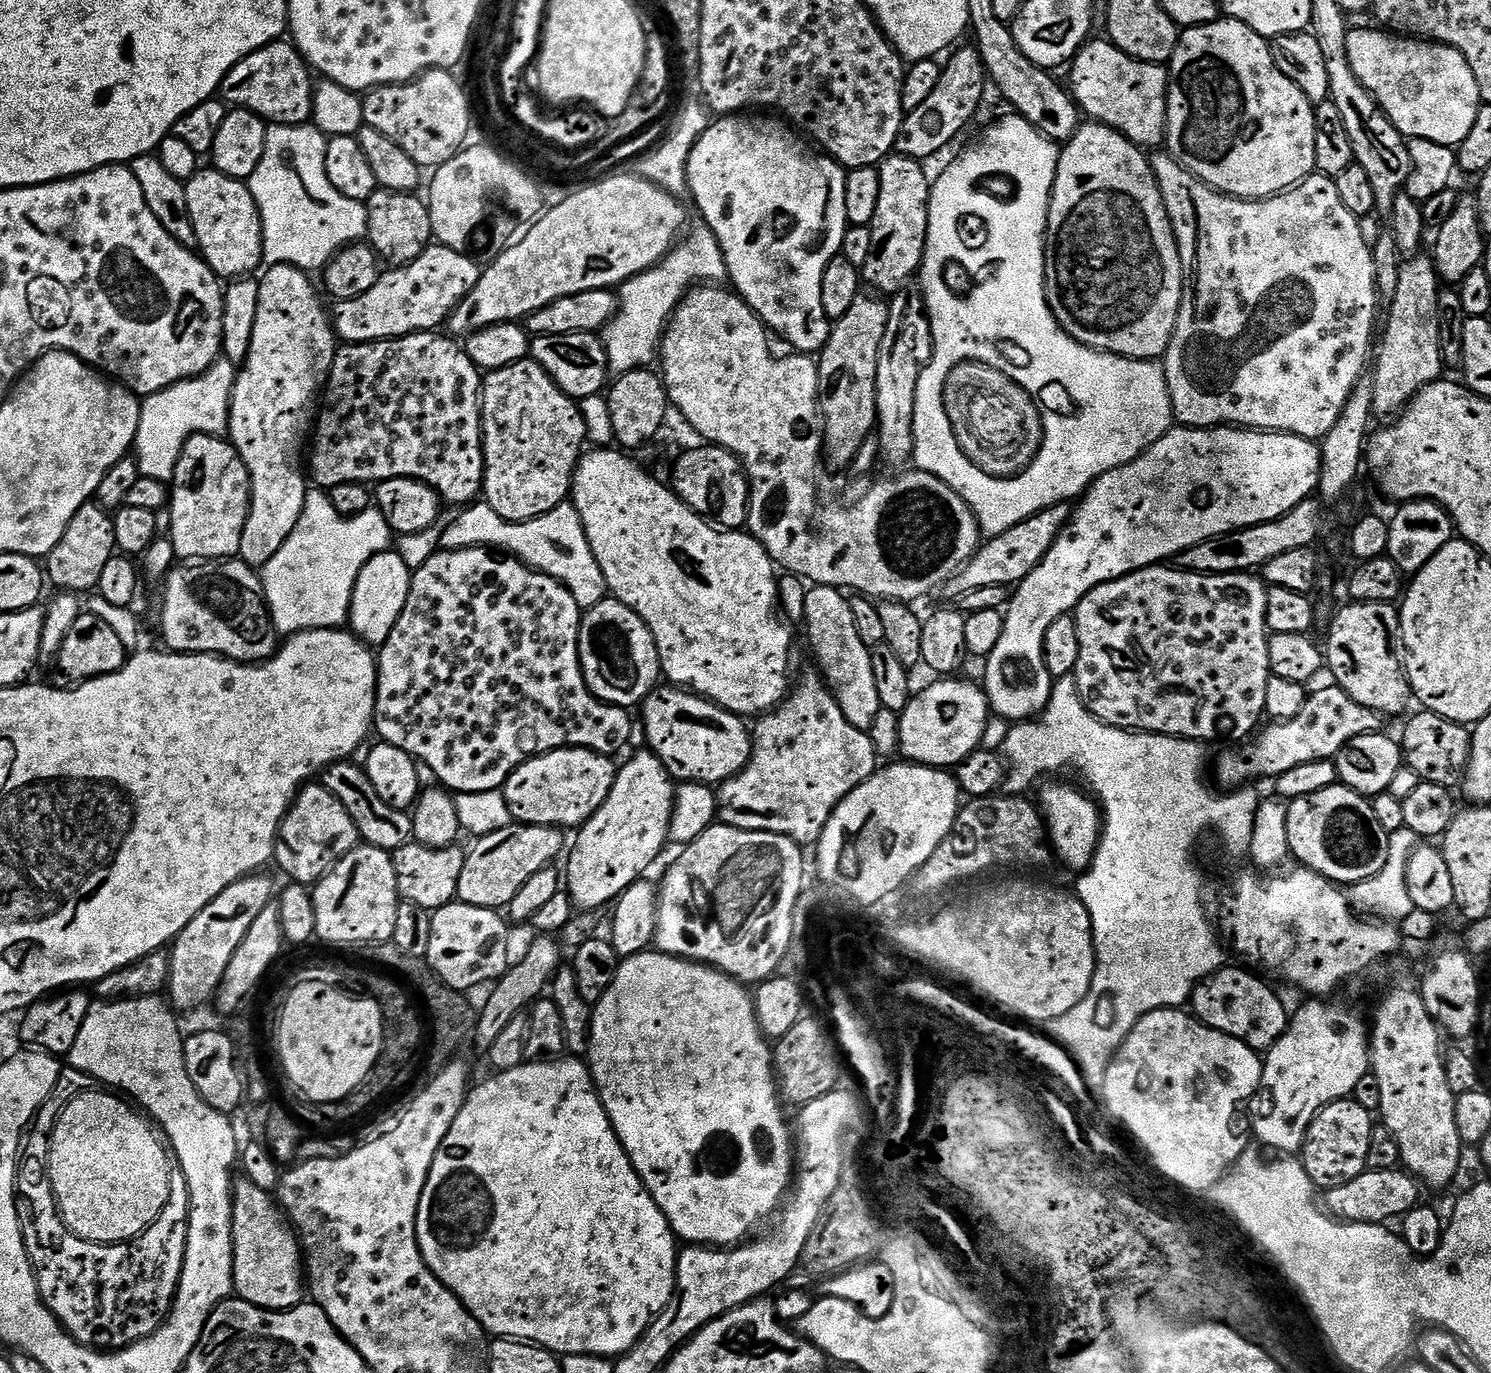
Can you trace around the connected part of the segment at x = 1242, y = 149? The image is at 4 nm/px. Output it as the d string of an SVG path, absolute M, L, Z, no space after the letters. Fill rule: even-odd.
M1221 18L1212 24L1203 24L1197 28L1185 28L1179 33L1176 49L1172 55L1168 70L1168 130L1166 133L1166 152L1178 161L1190 174L1194 174L1204 184L1209 184L1217 192L1225 192L1227 196L1237 196L1239 200L1267 200L1279 192L1287 192L1302 183L1307 176L1316 172L1314 158L1314 118L1316 110L1308 101L1306 94L1274 66L1272 49L1269 41L1255 32L1250 26L1231 18Z

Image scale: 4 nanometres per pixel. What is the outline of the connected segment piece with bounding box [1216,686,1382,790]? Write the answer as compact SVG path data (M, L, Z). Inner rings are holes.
M1335 686L1320 688L1309 695L1306 706L1302 706L1302 714L1298 714L1290 720L1269 723L1269 728L1261 727L1247 742L1241 743L1233 752L1224 752L1216 760L1216 780L1221 789L1235 790L1251 785L1252 780L1260 780L1263 776L1275 778L1286 774L1286 770L1294 770L1294 766L1303 766L1305 762L1315 760L1332 760L1344 749L1356 736L1381 731L1382 717L1380 713L1354 702L1346 690Z

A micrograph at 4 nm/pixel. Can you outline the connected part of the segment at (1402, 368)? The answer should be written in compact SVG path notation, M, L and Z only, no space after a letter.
M1417 254L1401 263L1398 294L1394 294L1387 305L1388 329L1384 332L1384 341L1381 344L1379 341L1374 356L1376 373L1370 376L1374 390L1372 410L1377 417L1399 417L1419 392L1445 375L1440 321L1442 281L1436 272L1433 257L1424 255Z

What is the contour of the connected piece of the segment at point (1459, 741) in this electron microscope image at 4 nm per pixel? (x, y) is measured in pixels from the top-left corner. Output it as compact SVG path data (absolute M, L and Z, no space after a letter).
M1427 710L1411 716L1407 717L1408 725L1402 739L1403 763L1423 783L1455 789L1468 771L1468 760L1472 757L1472 732L1465 725L1455 724Z

